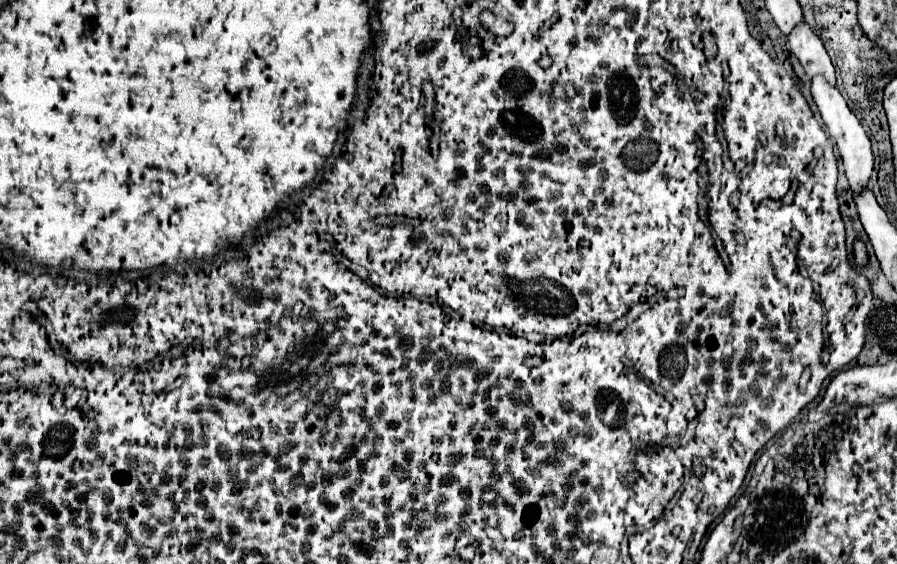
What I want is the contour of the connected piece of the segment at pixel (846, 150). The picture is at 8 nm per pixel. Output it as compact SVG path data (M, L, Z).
M821 76L813 78L811 94L813 94L813 100L815 100L817 108L819 108L819 114L821 114L823 122L825 122L825 126L827 126L829 136L837 144L837 150L841 154L841 160L843 160L843 166L845 166L845 174L847 174L851 192L857 194L857 192L867 190L869 182L871 182L871 174L873 174L873 162L875 162L869 134L865 132L865 128L861 126L861 122L857 120L857 116L849 110L847 102L839 94L839 90L835 86L825 84L825 80L821 80Z

